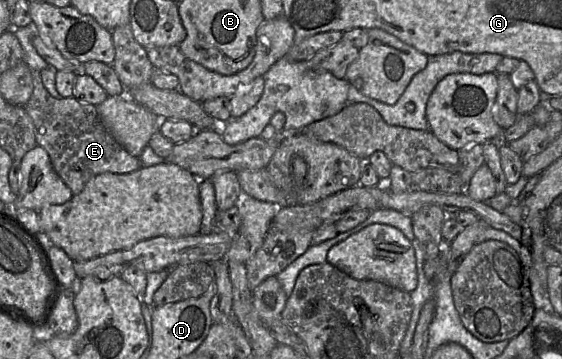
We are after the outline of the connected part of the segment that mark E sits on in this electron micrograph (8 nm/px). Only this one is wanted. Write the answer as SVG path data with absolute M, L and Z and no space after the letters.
M30 69L33 92L24 109L33 121L37 145L47 151L54 170L73 195L80 193L95 175L105 172L125 174L142 167L139 158L129 154L106 130L96 106L75 97L52 97L42 83L40 71Z

